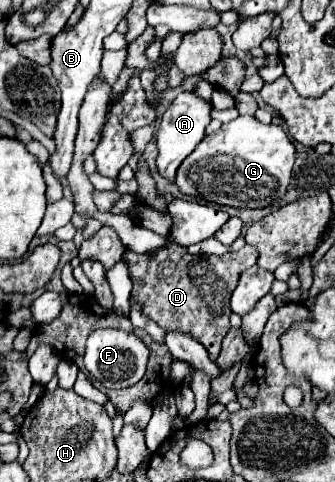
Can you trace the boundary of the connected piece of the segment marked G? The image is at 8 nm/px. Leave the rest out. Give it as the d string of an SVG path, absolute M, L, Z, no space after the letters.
M239 116L223 124L183 160L175 184L183 194L235 208L275 206L287 192L293 178L297 150L279 124L261 124L253 116Z

